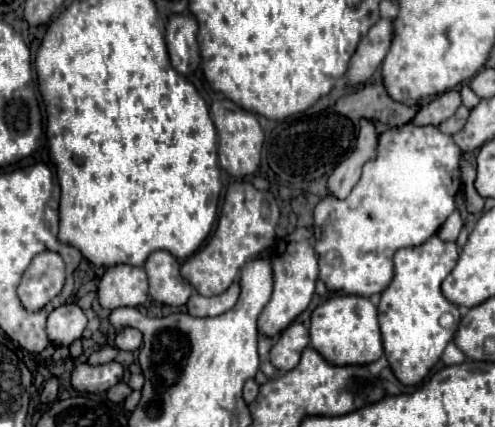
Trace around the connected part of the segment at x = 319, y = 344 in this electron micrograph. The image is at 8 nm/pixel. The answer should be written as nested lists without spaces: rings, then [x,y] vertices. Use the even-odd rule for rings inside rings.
[[[338,295],[328,299],[312,313],[310,343],[332,365],[364,365],[378,361],[384,349],[376,307],[362,295]]]

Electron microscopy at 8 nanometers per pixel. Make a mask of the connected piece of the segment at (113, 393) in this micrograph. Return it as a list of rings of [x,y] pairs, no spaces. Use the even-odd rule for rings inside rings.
[[[120,381],[118,385],[114,385],[114,387],[108,389],[108,399],[110,399],[112,403],[122,403],[130,393],[132,393],[132,389],[130,389],[124,381]]]

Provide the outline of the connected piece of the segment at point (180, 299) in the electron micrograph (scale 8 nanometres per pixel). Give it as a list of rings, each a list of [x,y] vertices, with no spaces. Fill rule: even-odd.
[[[154,251],[144,265],[150,281],[150,297],[162,305],[182,307],[192,295],[192,285],[182,279],[180,263],[168,251]]]

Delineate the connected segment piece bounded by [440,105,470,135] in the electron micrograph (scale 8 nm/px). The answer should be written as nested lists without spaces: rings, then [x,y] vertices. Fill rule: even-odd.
[[[464,105],[454,113],[454,117],[450,117],[450,119],[446,119],[442,125],[440,125],[440,129],[444,131],[444,133],[450,133],[450,135],[454,135],[454,133],[458,133],[464,125],[466,125],[466,119],[468,119],[468,115],[470,115],[470,109],[466,109]]]

